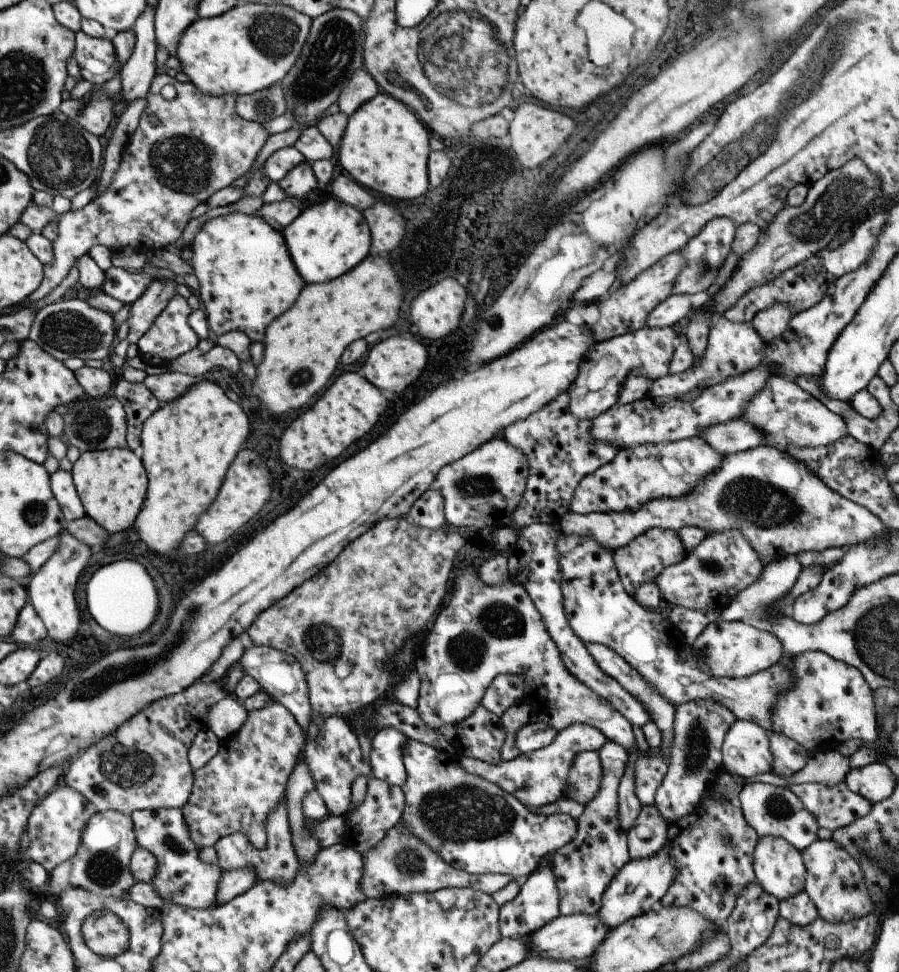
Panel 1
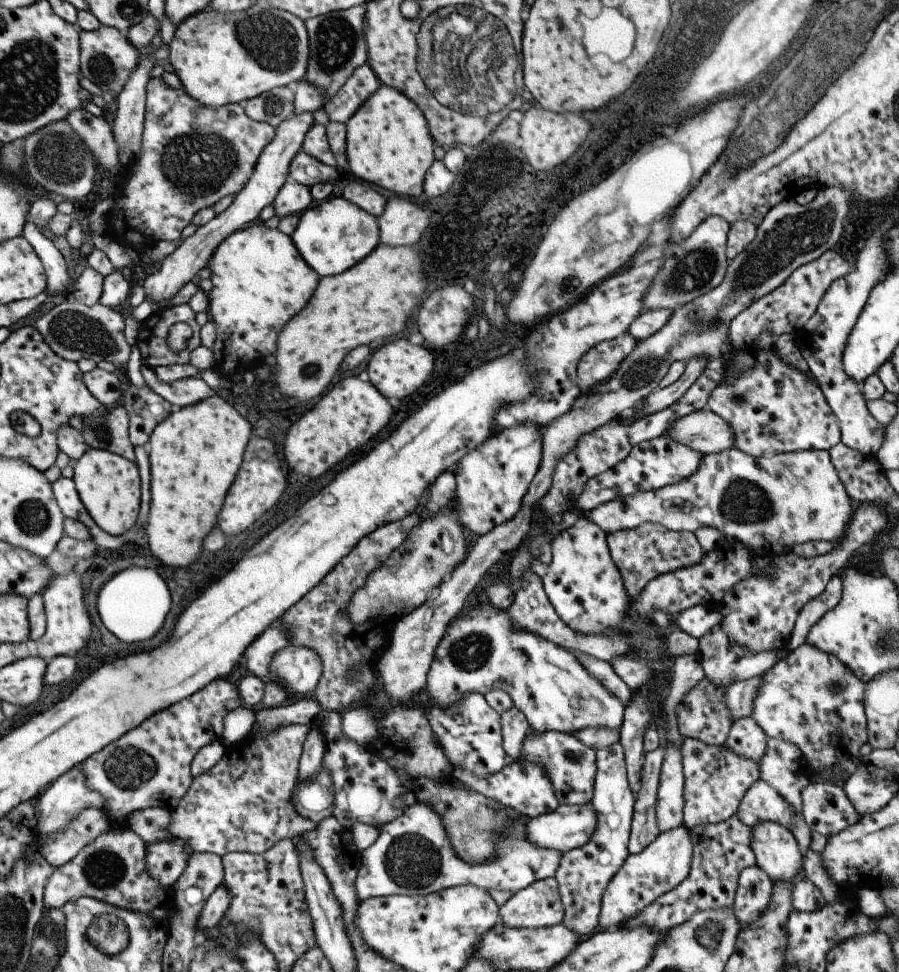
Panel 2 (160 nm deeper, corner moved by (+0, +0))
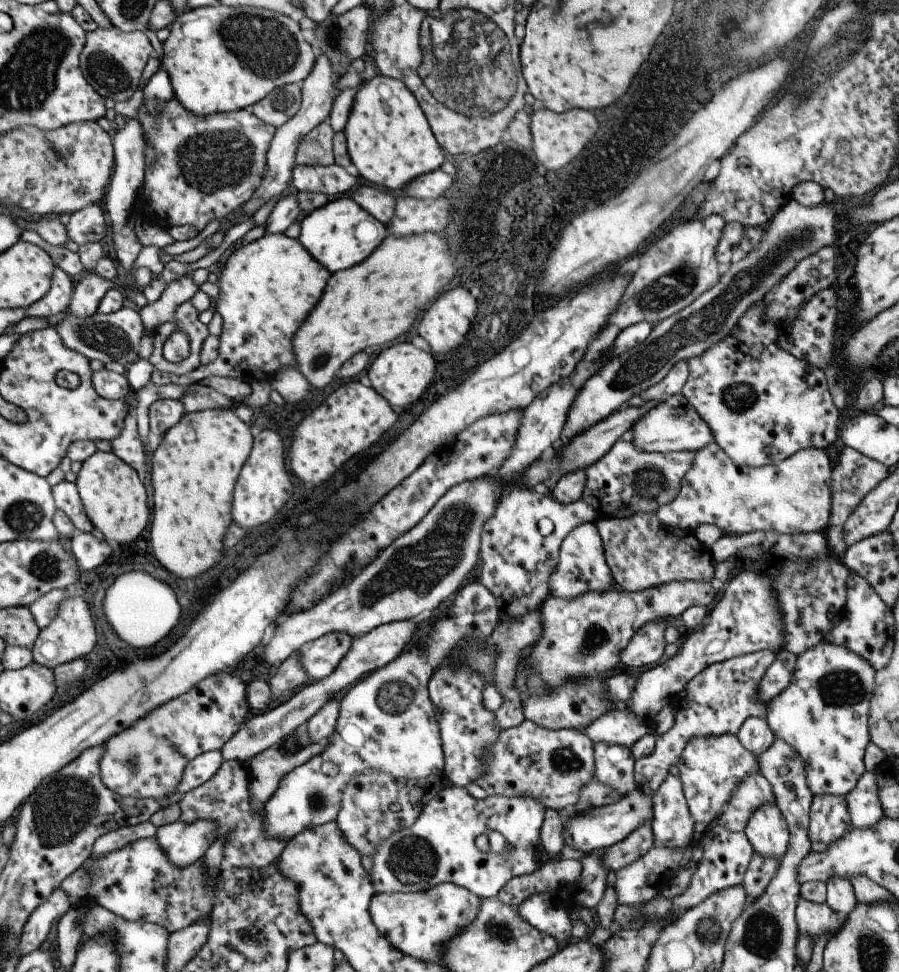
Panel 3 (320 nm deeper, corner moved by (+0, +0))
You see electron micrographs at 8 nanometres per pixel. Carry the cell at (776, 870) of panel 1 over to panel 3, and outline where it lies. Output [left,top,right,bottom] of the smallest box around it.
[743,806,788,860]

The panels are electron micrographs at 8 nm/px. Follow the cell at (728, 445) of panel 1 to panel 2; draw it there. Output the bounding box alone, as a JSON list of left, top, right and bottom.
[664,409,735,455]

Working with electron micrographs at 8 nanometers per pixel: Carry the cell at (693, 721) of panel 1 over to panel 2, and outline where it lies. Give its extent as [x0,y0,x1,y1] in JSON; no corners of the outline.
[723,676,763,720]

